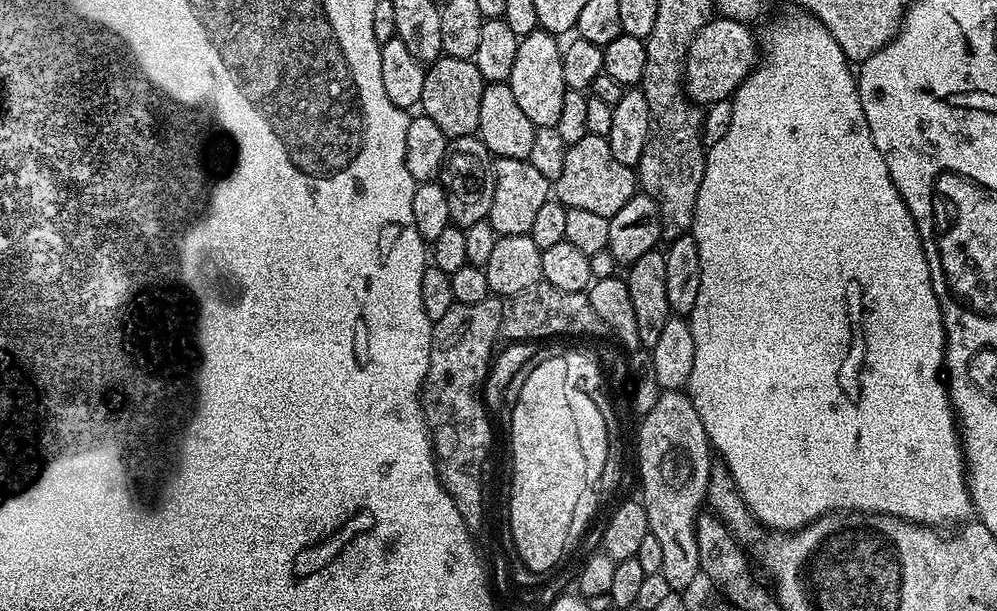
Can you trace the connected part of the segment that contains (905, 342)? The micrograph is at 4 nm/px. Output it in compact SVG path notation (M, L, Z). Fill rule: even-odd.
M791 10L791 11L792 11L792 12L788 12L788 13L786 13L786 14L785 14L785 16L784 16L784 17L782 17L782 18L781 18L781 20L776 20L776 21L774 21L774 22L773 22L773 24L772 24L772 25L770 25L770 26L769 26L769 28L768 28L768 29L766 29L766 30L765 30L765 32L764 32L764 40L763 40L763 36L762 36L762 59L761 59L761 60L760 60L760 61L759 61L759 63L757 63L757 65L756 65L756 67L755 67L755 68L753 68L753 69L752 69L752 72L751 72L751 74L749 74L749 75L748 75L748 77L746 77L746 78L745 78L745 80L744 80L744 81L742 81L742 82L741 82L741 84L739 84L739 85L738 85L738 86L737 86L737 87L736 87L736 90L735 90L735 92L733 92L733 93L732 93L732 95L731 95L731 97L730 97L730 101L731 101L731 104L732 104L732 108L733 108L733 114L732 114L732 115L731 115L731 119L730 119L730 126L729 126L729 130L728 130L728 131L726 131L726 134L725 134L725 137L724 137L724 138L721 138L721 139L719 139L719 140L718 140L718 142L714 142L714 143L713 143L713 144L712 144L712 145L711 145L711 146L710 146L710 147L709 147L709 148L708 148L708 149L707 149L707 152L706 152L706 155L705 155L705 158L704 158L704 173L703 173L703 174L702 174L702 186L698 186L698 198L697 198L697 199L696 199L696 209L695 209L695 210L694 210L694 218L693 218L693 219L692 219L692 227L691 227L691 229L690 229L690 235L691 235L691 236L692 236L692 237L693 237L693 238L694 238L694 242L695 242L695 243L696 243L696 245L697 245L697 246L698 246L698 262L699 262L699 263L700 263L700 265L701 265L701 266L702 266L702 282L698 282L698 302L694 302L694 310L693 310L693 311L692 311L692 312L691 312L691 314L690 314L690 323L691 323L691 325L692 325L692 333L693 333L693 334L694 334L694 370L690 370L690 378L689 378L689 379L688 379L688 386L687 386L687 389L686 389L686 391L687 391L687 393L688 393L688 397L689 397L689 398L690 398L690 399L692 399L692 405L693 405L693 406L694 406L694 410L698 410L698 418L702 418L702 426L703 426L703 427L704 427L704 429L705 429L705 430L706 430L706 434L707 434L707 435L708 435L708 442L709 442L709 444L711 444L711 445L712 445L712 447L713 447L713 449L715 449L715 451L716 451L716 452L717 452L717 453L718 453L718 456L719 456L719 459L720 459L720 456L721 456L721 458L722 458L722 459L724 459L724 460L721 460L721 461L722 461L722 464L723 464L723 467L725 467L725 468L727 468L727 470L728 470L728 472L729 472L729 473L730 473L730 475L732 475L732 481L734 481L734 482L735 482L735 483L736 483L736 491L737 491L737 492L739 492L739 493L740 493L740 497L741 497L741 498L742 498L742 499L744 499L744 505L746 505L746 506L747 506L747 508L749 508L749 509L750 509L750 510L751 510L751 511L752 511L752 515L753 515L753 516L755 516L755 517L756 517L756 519L757 519L757 521L759 521L759 523L760 523L760 524L761 524L761 525L763 525L763 527L764 527L764 528L765 528L765 529L768 529L768 530L795 530L795 529L797 529L797 528L805 528L805 526L806 526L806 525L808 525L808 524L811 524L811 523L812 523L812 521L813 521L813 520L816 520L816 519L818 519L818 517L820 517L820 516L827 516L827 515L828 515L828 513L829 513L829 512L881 512L881 513L882 513L882 514L890 514L890 515L891 515L891 516L897 516L897 517L898 517L898 518L902 518L902 519L903 519L903 520L910 520L910 521L912 521L912 523L913 523L913 524L927 524L927 525L929 525L929 526L944 526L944 525L940 525L940 524L944 524L944 523L946 523L946 522L947 522L947 520L960 520L960 521L956 521L956 522L964 522L964 521L967 521L967 520L968 520L968 519L969 519L969 517L971 517L971 516L968 516L968 515L970 515L970 514L971 514L971 515L973 515L973 512L974 512L974 509L973 509L973 506L972 506L972 494L971 494L971 491L970 491L970 480L969 480L969 477L968 477L968 476L967 476L967 475L966 475L966 461L965 461L965 458L964 458L964 449L963 449L963 447L962 447L962 432L961 432L961 429L960 429L960 428L959 428L959 427L958 427L958 421L957 421L957 419L956 419L956 413L955 413L955 411L954 411L954 404L953 404L953 401L951 401L951 400L949 400L949 398L948 398L948 389L947 389L947 387L945 387L945 384L946 384L946 380L945 380L945 377L944 377L944 376L943 376L943 375L941 375L941 376L940 376L940 377L938 377L938 379L937 379L937 380L928 380L928 372L941 372L941 373L943 373L943 372L944 372L944 371L945 371L945 368L946 368L946 362L945 362L945 359L944 359L944 358L943 358L943 357L942 357L942 351L943 351L943 350L944 350L944 349L945 349L945 346L946 346L946 341L945 341L945 339L944 339L944 319L943 319L943 318L942 318L942 310L941 310L941 309L940 309L940 303L939 303L939 302L938 302L938 298L937 298L937 297L936 297L936 295L935 295L935 294L934 294L934 286L933 286L933 285L932 285L932 283L931 283L931 282L930 282L930 256L929 256L929 253L928 253L928 252L927 252L927 251L926 251L926 244L925 244L925 241L923 241L923 240L921 240L921 238L920 238L920 235L919 235L919 234L918 234L918 230L917 230L917 229L916 229L916 220L915 220L915 219L914 219L914 218L913 218L913 217L912 217L912 215L911 215L911 214L910 214L910 210L909 210L909 209L908 209L908 207L907 207L907 206L906 206L906 202L905 202L905 201L904 201L904 200L903 200L903 199L902 199L902 197L900 197L900 195L899 195L899 194L898 194L898 190L897 190L897 189L896 189L896 187L895 187L895 186L894 186L894 182L893 182L893 181L892 181L892 179L891 179L891 178L890 178L890 174L889 174L889 173L888 173L888 167L887 167L887 166L886 166L886 162L885 162L885 161L884 161L884 159L883 159L883 158L882 158L882 154L878 154L878 146L874 146L874 138L873 138L873 137L872 137L872 135L871 135L871 134L870 134L870 126L869 126L869 125L868 125L868 123L867 123L867 122L866 122L866 114L865 114L865 113L864 113L864 111L863 111L863 110L862 110L862 102L861 102L861 101L860 101L860 95L859 95L859 94L857 94L857 93L856 93L856 76L855 76L855 75L854 75L854 68L853 68L853 65L852 65L852 64L851 64L851 63L850 63L850 61L849 61L849 59L848 59L848 57L847 57L847 56L845 56L845 55L844 55L844 51L843 51L843 50L842 50L842 46L838 46L838 42L834 42L834 38L833 38L833 37L832 37L832 36L831 36L831 34L829 34L829 33L828 33L828 31L827 31L827 30L826 30L826 26L822 26L822 22L818 22L818 21L817 21L817 20L816 20L816 19L815 19L815 18L814 18L814 17L812 17L812 16L810 16L810 15L808 15L808 13L807 13L807 12L805 12L805 11L803 11L803 10Z

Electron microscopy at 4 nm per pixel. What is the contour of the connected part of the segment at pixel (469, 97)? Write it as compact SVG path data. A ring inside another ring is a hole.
M441 55L440 59L431 61L430 67L425 71L419 107L423 115L438 122L438 130L442 130L442 134L449 138L471 136L480 126L478 109L482 106L482 90L485 83L475 59L463 60Z

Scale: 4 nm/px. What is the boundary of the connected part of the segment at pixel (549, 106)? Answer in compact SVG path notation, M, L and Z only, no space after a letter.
M537 30L521 39L518 58L514 58L514 70L506 81L514 90L518 107L537 128L554 128L558 114L562 114L562 98L566 91L562 78L562 44L551 32Z

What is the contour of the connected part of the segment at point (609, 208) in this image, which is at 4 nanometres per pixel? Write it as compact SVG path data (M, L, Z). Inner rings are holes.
M587 135L578 138L578 142L569 144L566 150L566 163L562 165L562 174L558 174L558 178L554 181L555 199L563 202L565 208L587 210L593 214L602 214L609 218L618 214L618 210L622 210L622 206L626 206L626 202L630 202L630 198L637 195L637 192L638 177L635 171L627 168L622 162L618 162L618 158L614 158L607 136Z

